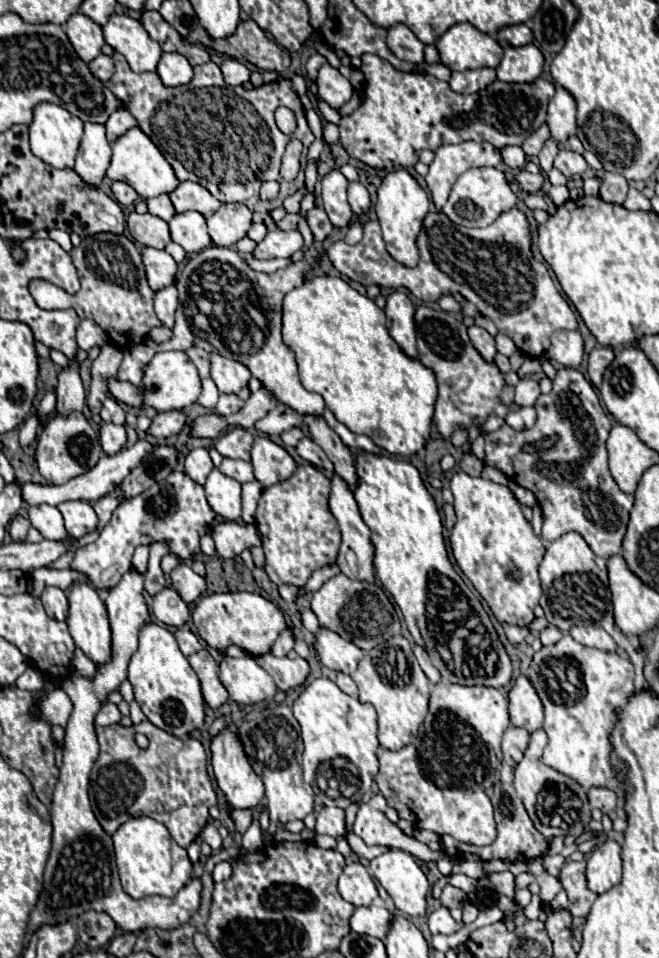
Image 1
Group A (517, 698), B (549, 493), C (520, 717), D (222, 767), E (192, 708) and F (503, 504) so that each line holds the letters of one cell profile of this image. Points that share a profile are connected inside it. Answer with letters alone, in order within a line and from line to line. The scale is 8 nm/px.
A C
B
D
E
F

